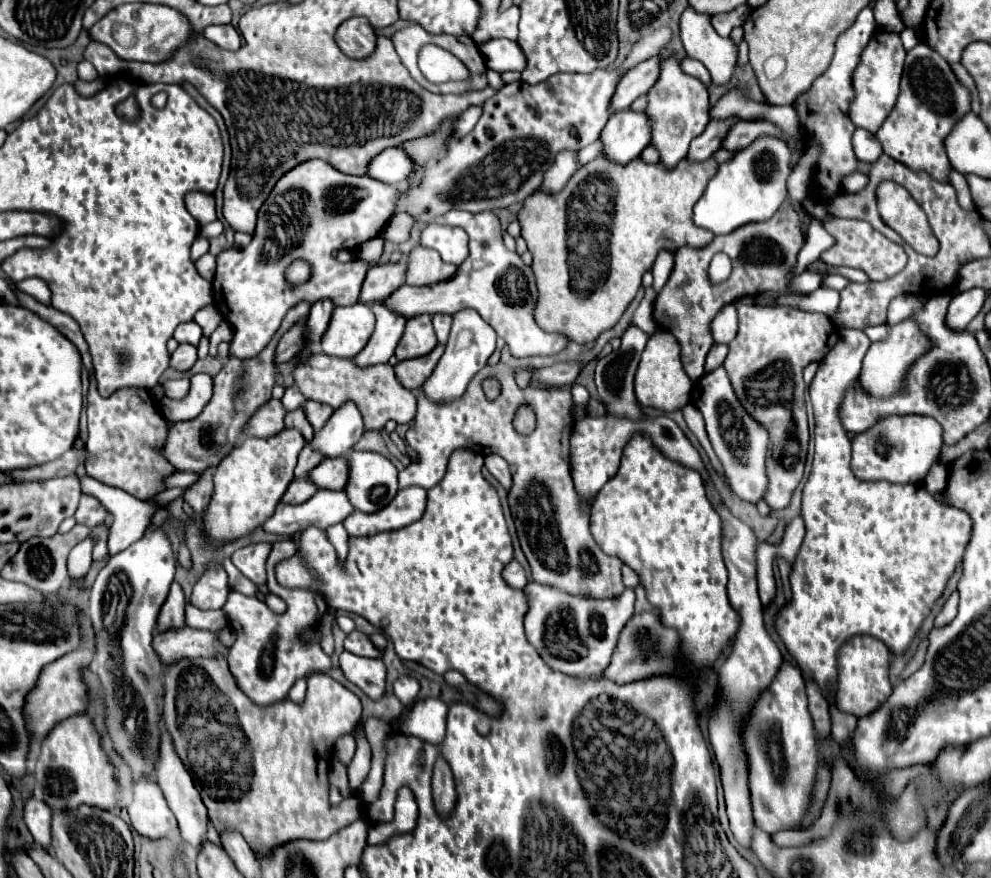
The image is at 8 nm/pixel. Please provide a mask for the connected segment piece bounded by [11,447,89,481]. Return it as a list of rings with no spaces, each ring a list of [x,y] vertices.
[[[69,449],[67,453],[63,453],[63,457],[47,463],[47,465],[37,465],[35,469],[25,469],[25,471],[11,471],[11,475],[17,481],[39,481],[39,479],[53,479],[53,477],[67,477],[67,475],[75,475],[77,467],[87,463],[87,449]]]

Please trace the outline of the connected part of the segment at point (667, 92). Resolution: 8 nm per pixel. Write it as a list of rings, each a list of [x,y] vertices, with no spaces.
[[[671,55],[663,59],[659,67],[659,79],[647,93],[645,113],[651,125],[651,145],[659,151],[659,163],[673,169],[681,159],[685,159],[691,139],[703,133],[709,123],[709,95],[707,87],[699,83],[699,79],[683,73],[679,57]]]

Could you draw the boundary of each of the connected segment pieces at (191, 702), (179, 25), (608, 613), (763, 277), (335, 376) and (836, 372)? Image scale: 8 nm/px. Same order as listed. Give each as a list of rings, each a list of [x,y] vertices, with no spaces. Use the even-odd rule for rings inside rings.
[[[223,657],[211,661],[179,661],[179,665],[165,669],[163,719],[175,741],[175,751],[179,751],[181,761],[195,779],[195,787],[207,803],[209,819],[219,833],[227,827],[239,829],[253,849],[269,851],[295,837],[315,841],[327,839],[331,833],[337,833],[359,819],[361,802],[357,797],[344,799],[334,809],[329,803],[329,753],[333,751],[337,737],[351,733],[361,719],[359,697],[329,675],[315,673],[307,677],[307,695],[303,703],[283,699],[259,707],[237,689]]]
[[[129,3],[119,5],[117,9],[109,11],[101,21],[91,27],[91,37],[109,45],[117,57],[125,61],[149,61],[149,63],[163,63],[169,61],[175,49],[179,49],[187,39],[191,39],[191,23],[183,13],[167,5],[147,5],[147,3]],[[149,47],[157,47],[159,53],[147,53]]]
[[[529,581],[523,587],[529,611],[525,613],[525,633],[533,647],[541,647],[541,659],[555,671],[571,677],[601,677],[611,663],[619,633],[633,617],[633,589],[625,589],[613,599],[585,599],[559,593],[547,585]]]
[[[785,201],[779,207],[779,211],[767,221],[743,225],[743,229],[735,229],[735,233],[715,237],[709,245],[701,249],[685,245],[675,253],[675,267],[671,271],[671,277],[663,285],[653,303],[653,319],[659,331],[667,331],[675,335],[675,339],[679,341],[681,363],[687,365],[685,371],[693,381],[699,381],[699,377],[703,377],[703,361],[713,345],[709,325],[715,313],[719,313],[719,309],[737,301],[743,295],[755,297],[763,291],[785,293],[791,281],[789,269],[797,261],[801,245],[803,245],[803,231],[799,225],[799,217],[789,205],[789,201]],[[719,251],[731,257],[733,273],[723,283],[711,283],[707,269],[713,255]]]
[[[320,343],[313,345],[313,355],[315,357],[311,357],[311,361],[307,361],[307,365],[299,365],[293,373],[295,385],[303,393],[305,399],[327,403],[333,409],[343,405],[343,401],[351,399],[359,405],[359,411],[363,411],[365,429],[383,429],[389,419],[393,419],[397,423],[413,421],[413,417],[417,413],[417,411],[413,411],[413,391],[405,389],[397,381],[395,371],[389,363],[373,365],[371,369],[355,369],[355,365],[351,365],[351,359],[327,357],[321,351]]]
[[[841,329],[839,331],[839,341],[837,345],[823,357],[823,361],[819,363],[819,369],[817,369],[817,375],[809,387],[809,395],[811,395],[811,403],[813,403],[813,411],[815,411],[815,459],[813,459],[813,469],[811,469],[811,475],[803,487],[803,503],[801,503],[801,517],[805,521],[805,539],[803,539],[803,545],[795,557],[795,563],[791,567],[791,587],[793,587],[793,601],[785,603],[779,613],[775,615],[775,627],[777,627],[777,635],[783,639],[787,651],[791,653],[791,657],[797,661],[801,673],[805,679],[811,679],[815,681],[819,687],[821,687],[821,693],[827,701],[835,701],[837,699],[837,689],[829,691],[827,685],[837,685],[837,651],[839,647],[855,637],[855,635],[871,635],[879,641],[883,641],[889,649],[891,649],[891,655],[903,655],[909,645],[913,643],[921,623],[925,621],[925,617],[931,613],[935,601],[939,595],[943,595],[949,579],[953,577],[957,565],[963,561],[963,555],[965,555],[965,549],[967,549],[967,543],[971,539],[971,527],[973,527],[973,521],[971,517],[963,511],[963,509],[955,509],[955,507],[949,507],[949,505],[941,505],[939,501],[935,501],[933,495],[929,495],[923,487],[915,487],[915,485],[893,485],[893,483],[887,483],[887,481],[859,481],[853,471],[851,471],[851,439],[841,423],[841,417],[839,417],[839,409],[841,409],[841,403],[843,403],[843,397],[847,393],[847,389],[851,387],[851,383],[855,383],[855,379],[859,377],[859,371],[861,371],[861,361],[869,349],[871,341],[869,337],[859,331],[859,329]]]

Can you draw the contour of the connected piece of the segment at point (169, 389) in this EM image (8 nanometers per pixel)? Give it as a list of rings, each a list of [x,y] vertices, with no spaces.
[[[183,377],[183,379],[175,379],[175,381],[167,381],[163,387],[165,387],[167,397],[183,399],[183,397],[187,397],[187,391],[189,391],[189,379]]]

